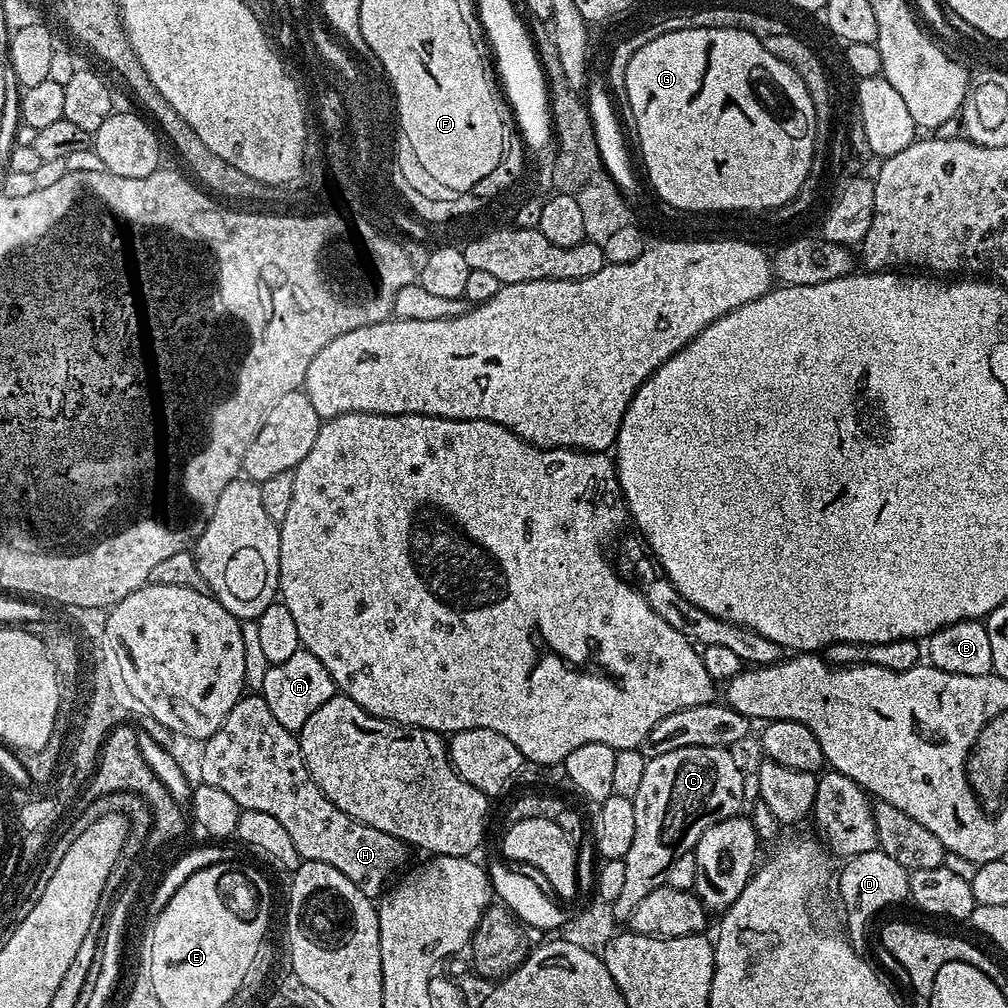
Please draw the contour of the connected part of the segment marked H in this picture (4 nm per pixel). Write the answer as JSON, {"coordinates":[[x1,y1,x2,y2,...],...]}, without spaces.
{"coordinates":[[245,694,239,702,226,714,226,722,218,726,218,730,210,739,203,741,205,754,202,761,202,781,210,786,218,786,218,790,230,794,234,802,238,802,241,810,262,810,262,814,270,814,278,821,294,842,301,861,313,860,326,862,326,866,334,866,338,874,346,874,362,894,373,898,379,897,389,887,392,875,408,860,409,845,403,844,394,834,382,834,382,830,374,830,374,826,366,826,354,818,350,818,314,782,310,770,304,761,299,739,270,714,270,706,266,706,263,695]]}

